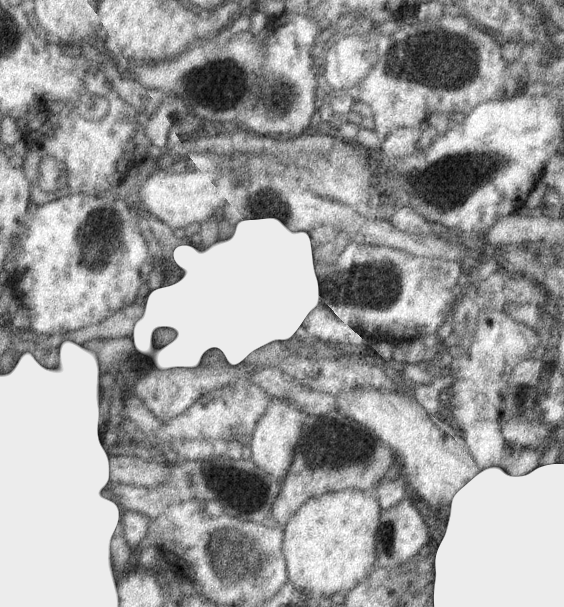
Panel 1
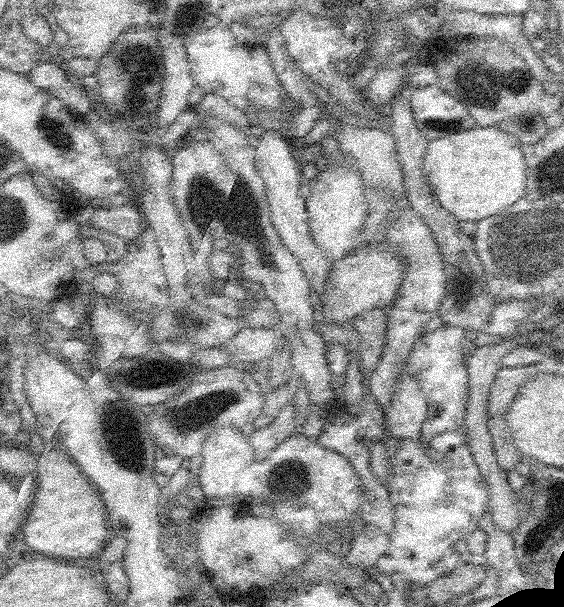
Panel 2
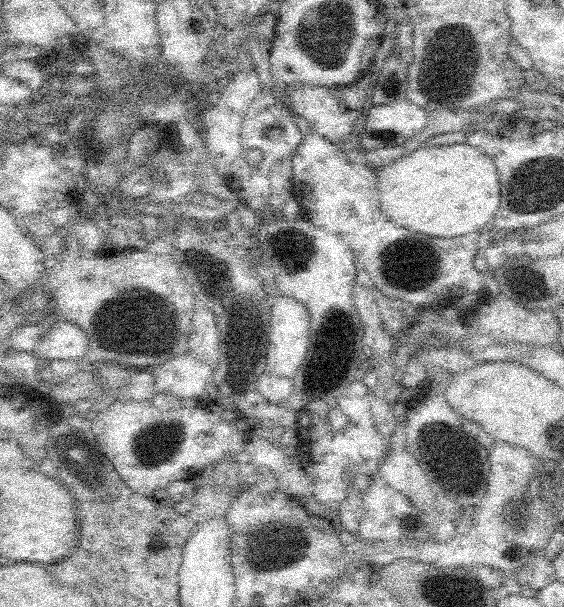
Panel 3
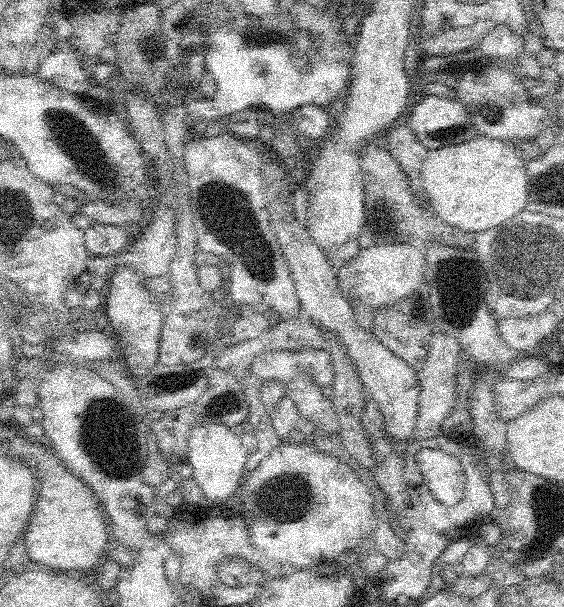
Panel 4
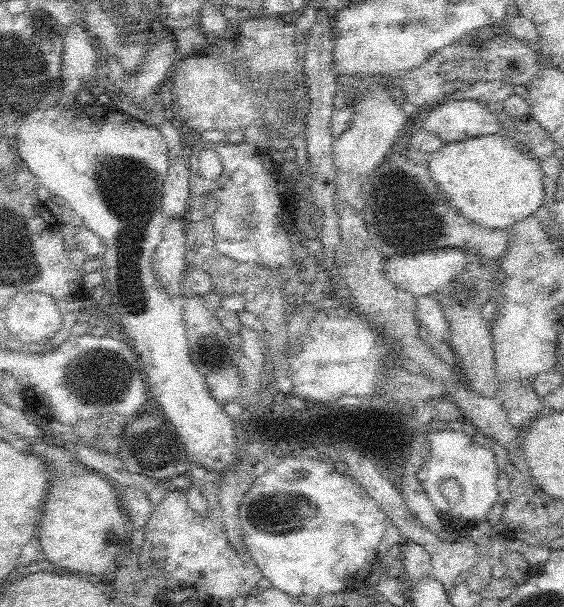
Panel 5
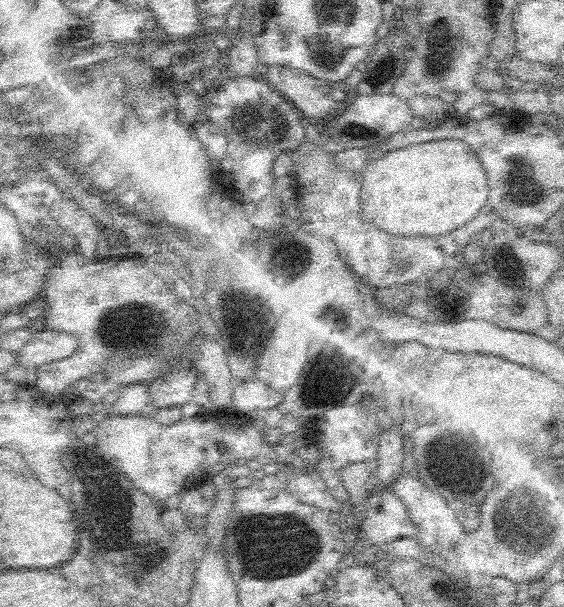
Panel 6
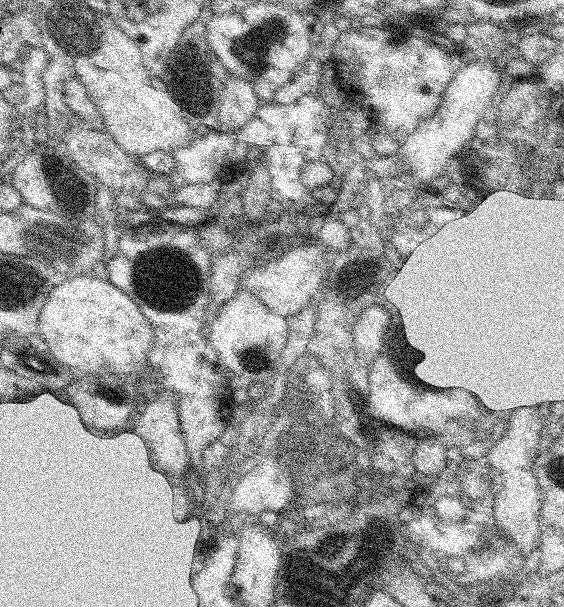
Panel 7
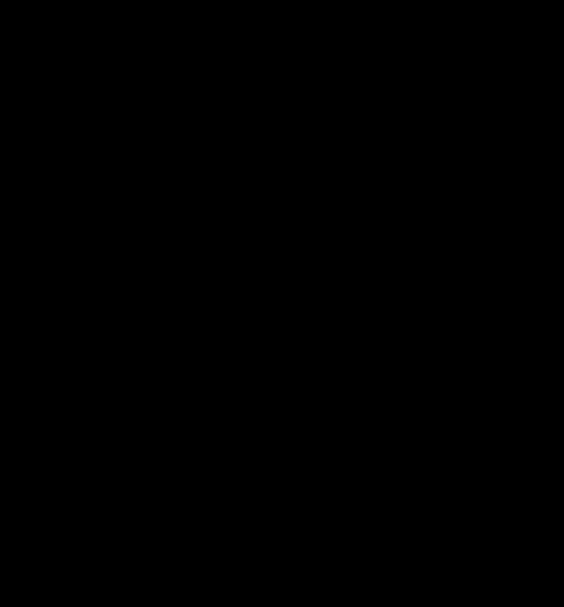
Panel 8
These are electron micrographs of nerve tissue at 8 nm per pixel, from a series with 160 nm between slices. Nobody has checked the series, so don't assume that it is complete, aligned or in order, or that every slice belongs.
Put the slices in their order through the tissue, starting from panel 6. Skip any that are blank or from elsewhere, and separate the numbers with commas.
6, 3, 7, 2, 4, 1, 5

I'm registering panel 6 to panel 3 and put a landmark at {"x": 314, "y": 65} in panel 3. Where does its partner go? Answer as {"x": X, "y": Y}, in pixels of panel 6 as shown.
{"x": 307, "y": 59}

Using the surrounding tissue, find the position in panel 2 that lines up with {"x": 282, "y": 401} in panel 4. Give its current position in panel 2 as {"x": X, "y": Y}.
{"x": 289, "y": 391}

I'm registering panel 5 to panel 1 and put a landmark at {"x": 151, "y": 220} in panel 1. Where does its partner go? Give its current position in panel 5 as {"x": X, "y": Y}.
{"x": 245, "y": 465}

